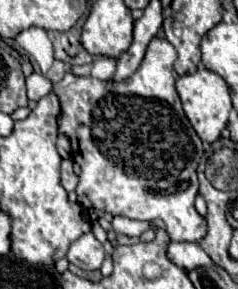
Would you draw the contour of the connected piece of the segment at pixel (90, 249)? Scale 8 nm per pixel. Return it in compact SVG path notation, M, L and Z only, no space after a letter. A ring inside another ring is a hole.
M92 232L80 236L68 250L68 262L76 264L82 270L98 270L104 262L104 246L96 240Z

